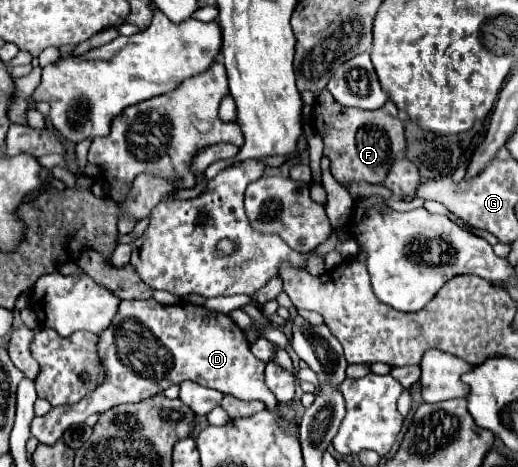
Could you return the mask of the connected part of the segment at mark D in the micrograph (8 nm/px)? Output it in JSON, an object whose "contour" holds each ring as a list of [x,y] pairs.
{"contour":[[[154,299],[122,301],[110,327],[98,335],[98,357],[106,371],[104,383],[76,405],[52,407],[46,415],[34,417],[32,435],[40,443],[54,445],[70,425],[82,423],[88,415],[104,413],[122,403],[142,401],[186,379],[244,401],[260,399],[270,411],[278,407],[276,397],[268,393],[264,383],[266,363],[250,353],[244,331],[228,315],[210,315],[194,303],[160,305]]]}

